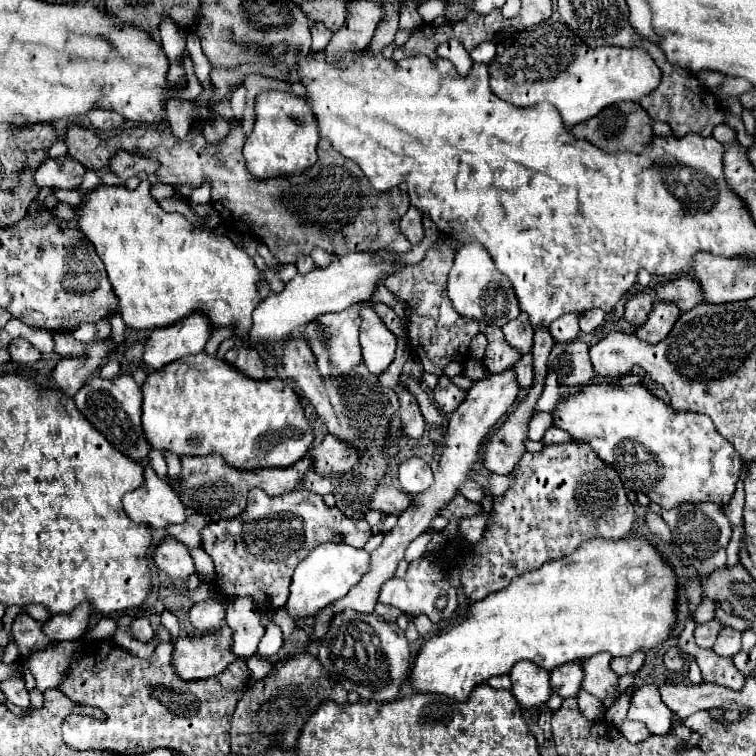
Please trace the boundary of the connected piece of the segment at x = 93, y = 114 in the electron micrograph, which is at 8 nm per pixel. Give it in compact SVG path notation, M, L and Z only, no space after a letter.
M90 110L88 118L96 130L112 130L124 122L120 114L114 114L114 110Z

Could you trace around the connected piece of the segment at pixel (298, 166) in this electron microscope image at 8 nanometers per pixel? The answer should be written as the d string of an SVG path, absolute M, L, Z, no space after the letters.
M266 90L260 92L254 100L254 114L256 114L256 122L252 134L244 144L244 158L248 170L256 178L302 174L318 160L316 156L316 144L320 140L318 124L314 122L310 104L304 98L278 90Z

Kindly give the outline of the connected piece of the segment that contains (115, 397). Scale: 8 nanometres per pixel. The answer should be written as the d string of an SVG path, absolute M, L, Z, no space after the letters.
M120 374L114 380L102 380L102 378L90 378L86 384L76 392L74 396L76 408L86 416L86 420L104 434L104 438L120 450L124 456L132 460L142 460L148 456L150 446L144 438L142 426L140 426L140 406L142 406L142 394L140 386L130 374Z

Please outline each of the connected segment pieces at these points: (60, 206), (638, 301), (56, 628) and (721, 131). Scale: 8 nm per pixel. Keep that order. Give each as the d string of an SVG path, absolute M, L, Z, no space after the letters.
M58 202L52 210L50 210L50 214L54 216L54 218L58 218L58 220L74 220L74 212L72 212L72 208L68 206L68 204L64 204L64 202Z
M640 290L636 294L630 294L628 302L624 304L624 318L632 326L640 326L646 320L650 308L652 308L652 296L646 294L644 290Z
M82 604L70 614L54 614L42 624L42 632L52 640L78 640L88 630L90 606Z
M728 124L716 126L714 132L712 132L712 136L714 136L718 142L722 142L722 144L738 144L738 134L736 134L736 130L732 130Z

